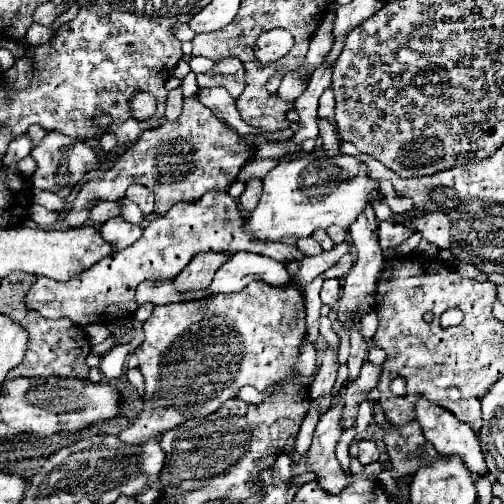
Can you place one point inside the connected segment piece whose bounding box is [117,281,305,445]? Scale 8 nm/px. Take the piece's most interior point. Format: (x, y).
(197, 354)

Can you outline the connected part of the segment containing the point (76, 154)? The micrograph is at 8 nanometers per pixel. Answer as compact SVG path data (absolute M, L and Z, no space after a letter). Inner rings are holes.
M51 131L43 137L43 141L31 151L31 157L37 161L37 171L31 175L35 187L57 193L59 197L67 197L73 185L81 181L81 177L99 165L99 155L85 141L75 141L67 135Z

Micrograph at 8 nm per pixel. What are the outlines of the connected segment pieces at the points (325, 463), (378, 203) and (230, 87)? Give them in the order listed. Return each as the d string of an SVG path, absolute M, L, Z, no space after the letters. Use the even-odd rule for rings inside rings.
M345 389L339 391L337 403L325 411L317 423L313 443L307 453L307 463L313 473L317 473L317 479L321 487L329 493L341 493L341 489L347 485L348 476L342 470L337 457L335 447L339 437L343 435L341 429L341 409L343 409L343 395Z
M379 198L373 201L372 208L378 221L392 220L399 223L399 221L402 221L405 218L405 215L393 213L386 203L385 198Z
M227 57L215 63L215 67L209 73L197 75L199 88L213 88L217 85L225 87L233 97L239 97L245 89L245 67L239 59Z

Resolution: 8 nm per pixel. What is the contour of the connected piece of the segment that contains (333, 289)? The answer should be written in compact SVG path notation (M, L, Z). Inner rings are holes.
M327 279L323 283L323 289L321 289L321 301L329 307L333 307L341 297L341 281L339 279Z

